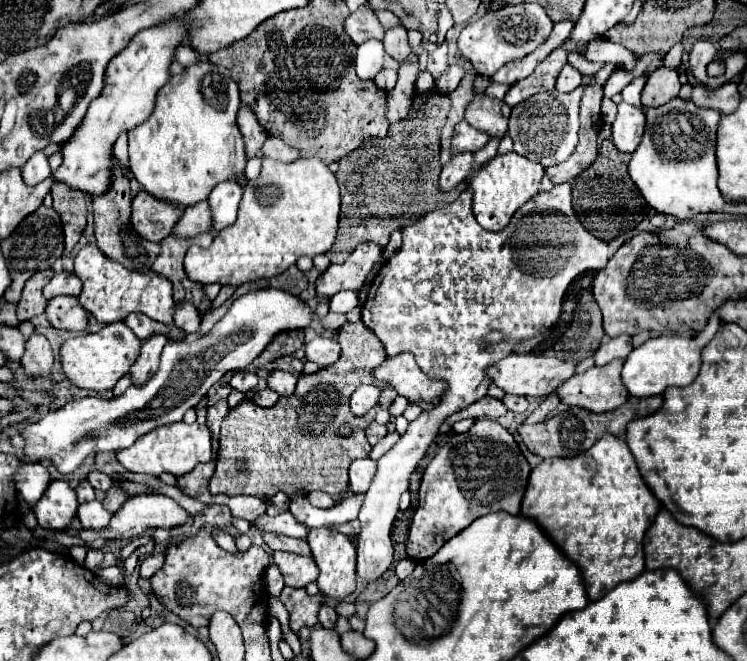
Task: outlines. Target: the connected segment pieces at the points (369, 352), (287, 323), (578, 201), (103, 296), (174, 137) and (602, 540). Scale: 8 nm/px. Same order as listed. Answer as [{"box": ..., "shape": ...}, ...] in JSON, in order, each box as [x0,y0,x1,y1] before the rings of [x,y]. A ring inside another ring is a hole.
[{"box":[209,322,397,504],"shape":[[[347,322],[337,334],[337,342],[343,348],[337,364],[331,364],[329,368],[323,368],[317,374],[303,374],[297,382],[293,396],[279,398],[279,402],[273,408],[261,408],[253,402],[243,400],[235,410],[229,410],[220,430],[217,468],[209,482],[211,494],[227,494],[227,496],[243,494],[243,496],[257,496],[257,498],[273,498],[281,490],[289,498],[297,498],[297,496],[307,496],[313,490],[323,490],[331,494],[335,504],[341,504],[341,492],[349,486],[349,478],[347,478],[349,464],[357,458],[367,458],[371,452],[371,444],[367,442],[363,432],[365,426],[371,420],[375,420],[377,410],[388,409],[391,402],[397,398],[397,394],[371,374],[373,366],[381,364],[387,358],[387,354],[383,344],[369,328],[365,328],[363,322]],[[362,384],[381,385],[382,392],[377,406],[371,412],[367,412],[365,416],[355,416],[349,410],[349,398]],[[341,424],[351,424],[353,434],[349,438],[337,436],[337,428]],[[237,460],[247,462],[247,472],[239,472],[235,468]]]},{"box":[23,288,315,474],"shape":[[[265,288],[265,290],[253,290],[247,292],[245,296],[237,298],[229,312],[213,326],[213,330],[207,336],[199,336],[193,342],[181,340],[181,342],[167,342],[163,352],[161,352],[161,366],[159,372],[143,386],[131,386],[127,392],[119,398],[103,400],[103,398],[77,398],[69,402],[65,408],[51,410],[47,416],[37,422],[29,424],[27,430],[23,432],[25,438],[25,456],[31,462],[41,462],[49,460],[61,474],[71,474],[75,468],[93,454],[99,452],[111,452],[111,450],[123,450],[129,448],[139,436],[151,432],[153,428],[165,426],[165,424],[175,424],[183,420],[183,414],[189,408],[195,408],[199,400],[207,394],[207,390],[223,378],[225,372],[237,372],[237,370],[247,370],[247,366],[267,348],[267,344],[281,332],[291,332],[291,330],[303,330],[311,324],[315,312],[297,296],[277,290],[277,288]]]},{"box":[571,140,649,242],"shape":[[[603,140],[601,152],[603,156],[573,180],[571,194],[573,194],[573,210],[583,228],[591,232],[595,238],[609,242],[621,236],[625,230],[637,228],[639,222],[647,218],[645,214],[649,206],[641,196],[641,192],[637,190],[635,182],[629,178],[627,164],[631,160],[631,154],[621,154],[611,140]]]},{"box":[75,244,173,324],"shape":[[[89,244],[79,250],[75,256],[75,274],[83,282],[83,292],[79,294],[81,306],[95,316],[101,324],[113,324],[123,322],[129,314],[141,312],[157,322],[173,324],[173,290],[169,286],[169,280],[161,280],[155,272],[139,274],[131,272],[119,262],[109,260],[95,244]]]},{"box":[129,60,245,208],"shape":[[[209,60],[185,68],[183,74],[173,76],[157,94],[157,104],[149,120],[139,124],[129,132],[129,162],[135,180],[151,196],[169,202],[179,208],[193,206],[207,200],[211,190],[225,180],[245,182],[245,142],[237,126],[239,110],[239,88],[229,76],[227,68],[215,66]]]},{"box":[521,436,661,600],"shape":[[[603,436],[589,452],[575,458],[549,458],[531,470],[527,492],[521,502],[521,516],[533,518],[539,528],[553,540],[553,544],[569,558],[581,572],[589,600],[599,600],[603,594],[613,590],[621,582],[637,578],[645,570],[645,560],[641,556],[641,540],[649,524],[655,520],[661,504],[649,492],[643,482],[637,464],[627,448],[627,444],[617,436]],[[627,540],[635,540],[639,550],[633,558],[623,556]]]}]

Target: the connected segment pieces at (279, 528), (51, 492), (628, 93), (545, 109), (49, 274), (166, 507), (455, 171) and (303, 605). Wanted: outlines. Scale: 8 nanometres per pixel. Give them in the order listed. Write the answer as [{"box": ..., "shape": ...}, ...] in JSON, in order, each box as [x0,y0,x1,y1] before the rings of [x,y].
[{"box":[253,510,309,540],"shape":[[[291,510],[287,512],[281,512],[279,516],[275,518],[269,518],[267,514],[263,514],[261,518],[257,518],[257,522],[253,522],[253,526],[261,524],[261,530],[273,530],[273,532],[279,532],[279,534],[285,534],[285,536],[293,536],[293,538],[299,538],[299,540],[307,540],[307,534],[309,534],[309,528],[305,524],[301,524],[293,514]]]},{"box":[33,480,77,530],"shape":[[[51,480],[45,494],[33,506],[33,514],[45,530],[65,530],[77,514],[75,490],[65,480]]]},{"box":[621,76,645,108],"shape":[[[639,76],[639,78],[635,78],[623,92],[621,92],[621,96],[623,96],[623,100],[625,102],[629,102],[629,104],[633,104],[633,106],[637,106],[637,108],[641,108],[641,100],[639,100],[639,94],[641,94],[641,90],[643,90],[643,86],[645,86],[645,76]]]},{"box":[509,86,583,166],"shape":[[[579,86],[571,94],[553,92],[539,92],[525,102],[517,104],[511,110],[509,118],[509,136],[513,138],[515,152],[547,166],[555,166],[567,160],[577,146],[577,132],[579,132],[579,100],[583,94],[583,86]]]},{"box":[17,270,53,320],"shape":[[[45,270],[45,272],[37,272],[33,274],[25,288],[23,288],[23,296],[21,302],[17,306],[17,312],[25,312],[25,320],[33,320],[35,316],[43,314],[47,308],[47,300],[43,298],[43,286],[53,278],[53,270]]]},{"box":[79,494,189,542],"shape":[[[149,494],[149,496],[131,496],[121,508],[119,512],[115,512],[111,516],[111,522],[105,530],[101,532],[93,532],[93,530],[79,530],[79,538],[83,542],[91,542],[95,538],[103,538],[103,540],[129,540],[141,534],[141,530],[151,530],[151,528],[173,528],[183,524],[189,518],[189,514],[175,504],[171,498],[161,496],[161,494]]]},{"box":[439,152,473,192],"shape":[[[469,152],[453,156],[447,162],[447,166],[441,170],[441,178],[439,178],[441,192],[455,190],[455,186],[465,180],[465,176],[467,176],[467,172],[471,168],[471,162],[473,162],[473,154],[469,154]]]},{"box":[280,586,323,630],"shape":[[[285,586],[280,594],[280,599],[289,612],[289,622],[293,630],[303,626],[313,628],[317,624],[319,608],[323,606],[323,594],[309,596],[305,588],[291,588]]]}]

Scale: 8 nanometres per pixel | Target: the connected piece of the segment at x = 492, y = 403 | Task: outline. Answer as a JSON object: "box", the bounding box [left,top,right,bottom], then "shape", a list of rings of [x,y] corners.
{"box":[447,396,507,424],"shape":[[[483,396],[481,400],[477,400],[475,404],[471,404],[469,408],[465,408],[465,410],[461,410],[461,412],[455,412],[453,416],[449,416],[447,418],[447,422],[449,424],[455,424],[455,422],[459,422],[459,420],[463,420],[463,418],[473,418],[473,420],[477,420],[477,418],[499,418],[499,416],[505,416],[507,414],[507,408],[501,404],[501,400],[497,400],[497,398],[491,398],[491,396]]]}

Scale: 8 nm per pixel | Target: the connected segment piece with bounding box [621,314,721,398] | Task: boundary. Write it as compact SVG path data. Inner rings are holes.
M713 314L709 318L709 324L705 326L703 332L699 332L693 338L683 338L683 336L659 336L659 338L651 338L645 344L633 348L631 356L625 360L623 366L623 384L629 390L631 396L635 398L647 398L647 396L657 396L663 394L665 388L669 386L687 386L689 382L693 382L699 374L701 368L701 350L703 346L715 336L717 328L719 328L719 318L717 314Z

